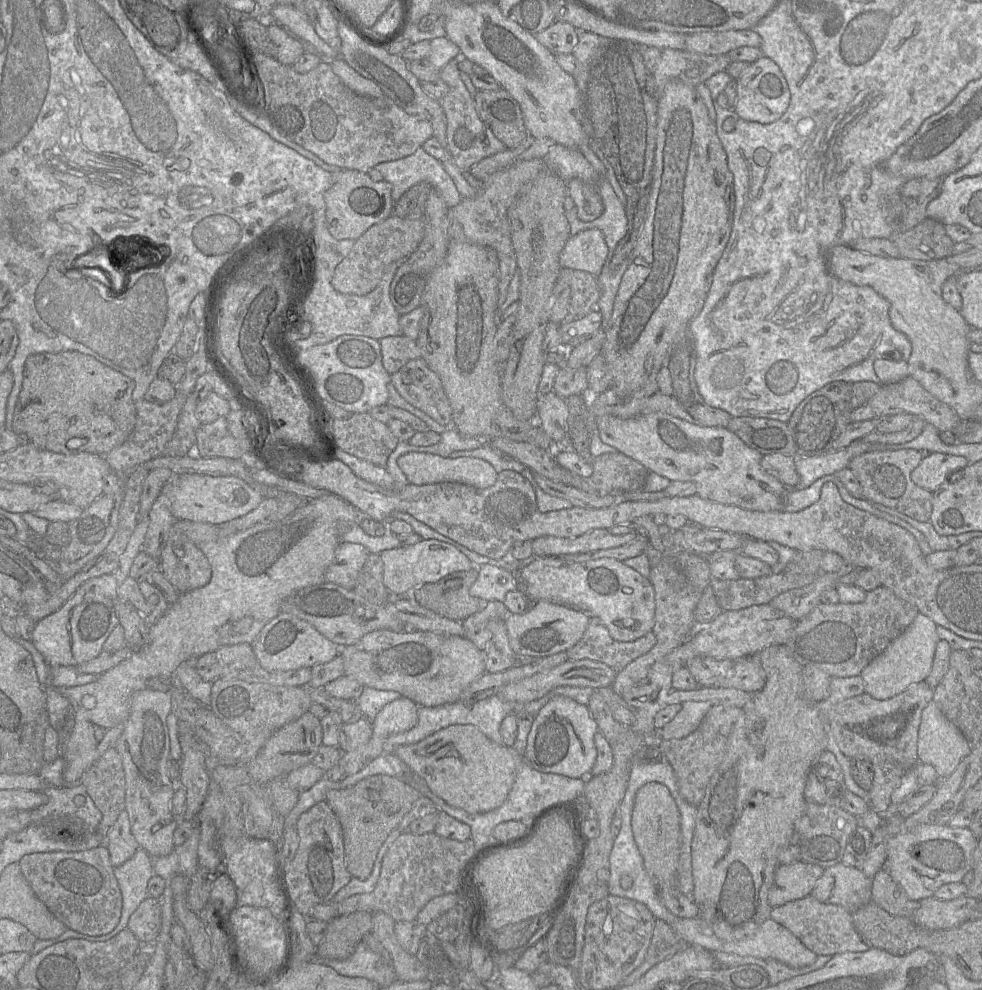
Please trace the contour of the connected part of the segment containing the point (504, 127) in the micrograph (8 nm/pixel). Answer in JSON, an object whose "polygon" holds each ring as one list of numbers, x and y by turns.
{"polygon":[[503,88,477,91,475,108,480,119,507,149,520,146,528,136,519,104]]}

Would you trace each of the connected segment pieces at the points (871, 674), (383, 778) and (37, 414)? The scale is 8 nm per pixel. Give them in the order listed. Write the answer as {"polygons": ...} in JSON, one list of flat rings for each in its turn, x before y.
{"polygons":[[[918,613,906,630,862,670,859,676,864,682,864,693,877,700,885,700,912,684,924,682,931,671,935,649,940,641,936,626,927,616]],[[373,775,353,786,326,793,325,802,342,827,345,864,352,877,365,880,370,876,380,846,420,796,419,791,405,781,388,775]],[[78,351,35,353,25,363,23,382,13,417,13,431,38,448,62,454,89,452,106,455,123,444,136,424,136,407,132,399,135,382,123,373]]]}

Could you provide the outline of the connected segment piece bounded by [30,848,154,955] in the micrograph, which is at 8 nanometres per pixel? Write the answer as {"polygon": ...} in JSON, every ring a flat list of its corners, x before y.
{"polygon":[[139,848,129,860,121,866,114,868,113,873,121,892,122,909,119,923,112,932,101,936,87,936,66,929,59,937,54,939,36,939,30,954,37,954,51,945,68,939,104,942,116,936,122,930,125,930,130,916,138,908,140,903,148,897,147,883,154,876,151,866,151,857,146,851]]}

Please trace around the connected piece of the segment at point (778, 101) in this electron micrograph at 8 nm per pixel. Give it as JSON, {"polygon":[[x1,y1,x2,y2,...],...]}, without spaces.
{"polygon":[[761,56,735,79,737,99,732,110,742,119,770,124,777,121,787,110,790,103,788,83,779,66,770,58]]}

